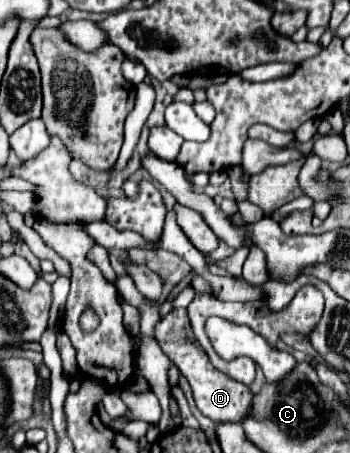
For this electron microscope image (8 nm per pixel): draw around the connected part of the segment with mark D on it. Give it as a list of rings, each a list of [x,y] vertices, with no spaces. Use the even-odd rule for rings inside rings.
[[[173,309],[169,315],[165,315],[155,325],[155,341],[159,343],[161,351],[179,367],[183,377],[189,381],[195,405],[205,417],[213,419],[215,423],[243,423],[245,415],[251,409],[251,389],[247,385],[223,375],[221,371],[217,371],[211,365],[207,353],[197,343],[195,335],[191,331],[185,309]]]

